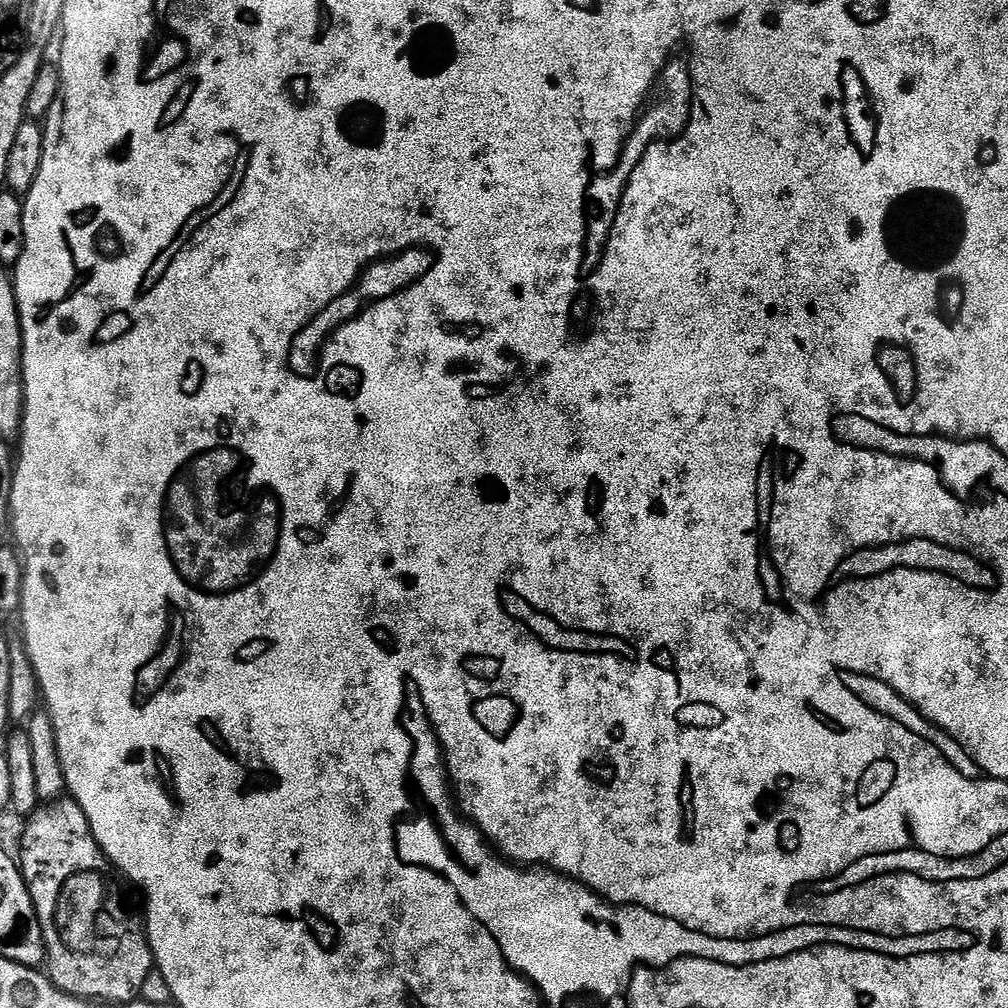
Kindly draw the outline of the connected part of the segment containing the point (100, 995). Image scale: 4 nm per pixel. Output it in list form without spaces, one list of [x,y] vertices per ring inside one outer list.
[[[122,930],[114,936],[114,942],[102,942],[102,948],[96,948],[92,936],[86,932],[76,944],[44,944],[44,951],[48,966],[46,975],[52,985],[67,996],[89,1002],[126,1003],[132,995],[135,997],[139,993],[142,982],[154,966],[152,949],[142,930]]]

